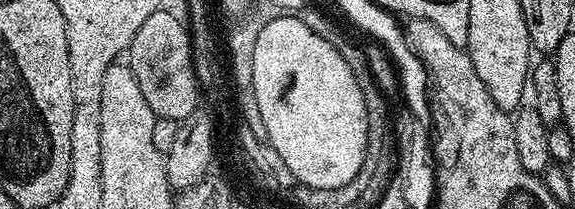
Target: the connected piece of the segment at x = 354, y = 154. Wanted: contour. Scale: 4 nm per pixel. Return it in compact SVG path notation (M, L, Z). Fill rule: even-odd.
M283 16L269 21L257 37L253 51L254 110L257 119L267 130L266 142L281 157L281 161L293 173L296 184L338 192L361 169L367 156L367 115L365 97L358 88L353 70L349 69L341 53L324 37L293 16Z

